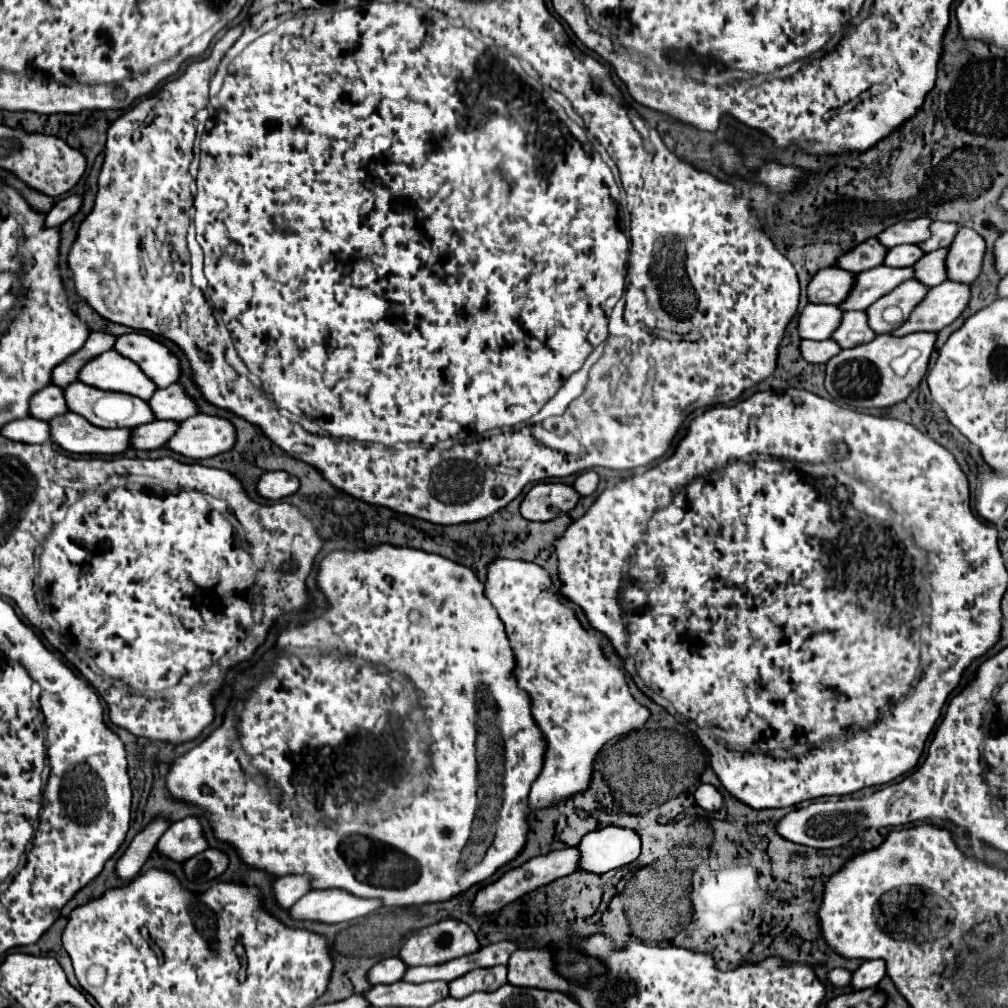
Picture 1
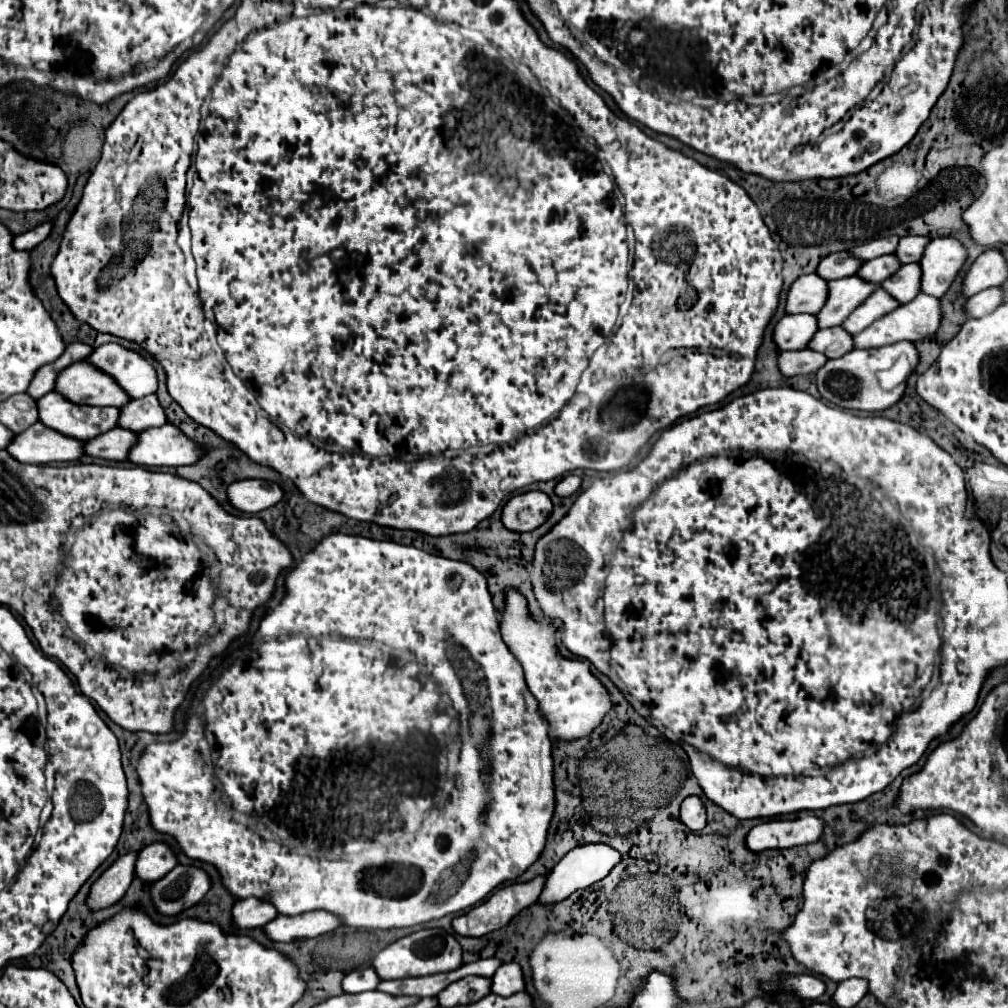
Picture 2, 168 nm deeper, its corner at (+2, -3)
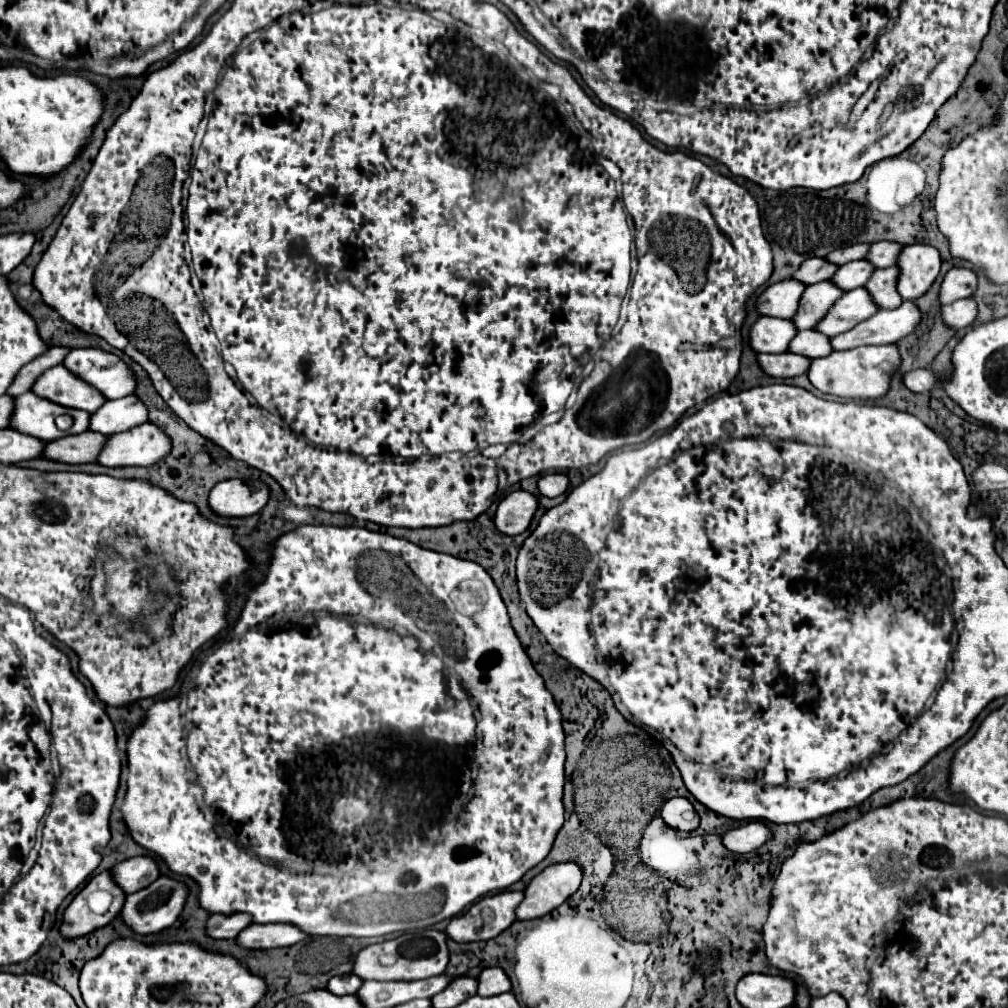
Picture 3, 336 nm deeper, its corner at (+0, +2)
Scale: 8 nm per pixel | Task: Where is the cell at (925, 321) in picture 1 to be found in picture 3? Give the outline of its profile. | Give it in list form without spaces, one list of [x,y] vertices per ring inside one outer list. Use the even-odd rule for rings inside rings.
[[[905,300],[899,308],[879,310],[869,320],[859,322],[849,332],[831,338],[833,350],[851,350],[863,344],[893,344],[919,328],[921,310],[915,302]]]

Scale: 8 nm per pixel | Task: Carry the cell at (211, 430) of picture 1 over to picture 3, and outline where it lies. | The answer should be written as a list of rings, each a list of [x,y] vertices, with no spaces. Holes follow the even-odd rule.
[[[139,424],[123,434],[113,434],[97,462],[103,466],[153,466],[171,450],[171,438],[155,424]]]

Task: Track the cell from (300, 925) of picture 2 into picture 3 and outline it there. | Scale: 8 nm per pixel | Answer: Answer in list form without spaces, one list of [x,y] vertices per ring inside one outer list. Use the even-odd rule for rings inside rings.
[[[251,924],[237,936],[239,944],[245,948],[265,948],[265,950],[293,946],[303,938],[309,936],[291,924],[259,924],[259,926]]]

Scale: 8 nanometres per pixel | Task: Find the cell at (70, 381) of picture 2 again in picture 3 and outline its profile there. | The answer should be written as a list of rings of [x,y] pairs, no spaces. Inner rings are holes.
[[[63,364],[53,366],[43,376],[39,376],[33,386],[33,392],[61,406],[79,408],[87,412],[99,410],[99,406],[103,406],[105,402],[99,390],[87,386],[87,382],[83,382],[81,378],[75,378],[75,374],[71,374],[71,370],[67,370]]]

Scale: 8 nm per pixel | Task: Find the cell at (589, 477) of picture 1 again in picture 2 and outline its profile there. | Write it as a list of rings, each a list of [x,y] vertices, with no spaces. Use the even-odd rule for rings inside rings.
[[[567,475],[567,477],[563,477],[563,479],[555,485],[555,495],[559,495],[559,497],[569,497],[569,495],[573,495],[579,487],[581,487],[581,479],[575,477],[575,475]]]

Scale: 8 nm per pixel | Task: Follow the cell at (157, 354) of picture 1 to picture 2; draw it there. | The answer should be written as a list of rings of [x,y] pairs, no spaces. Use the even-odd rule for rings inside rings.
[[[107,343],[93,349],[85,361],[113,377],[131,399],[141,399],[157,391],[157,375],[153,365],[137,351],[129,351],[117,343]]]

